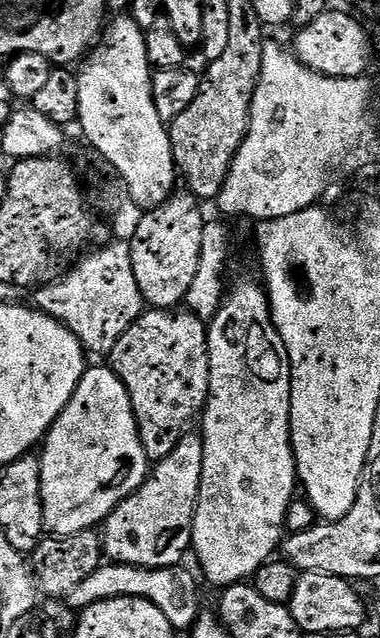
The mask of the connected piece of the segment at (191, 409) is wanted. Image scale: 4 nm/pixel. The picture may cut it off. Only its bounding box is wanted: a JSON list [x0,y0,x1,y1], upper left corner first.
[109,307,211,462]

